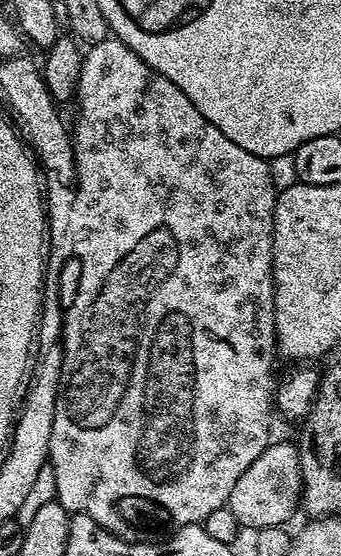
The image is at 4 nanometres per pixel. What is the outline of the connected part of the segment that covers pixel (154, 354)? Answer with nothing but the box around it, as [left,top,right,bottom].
[49,35,277,529]

